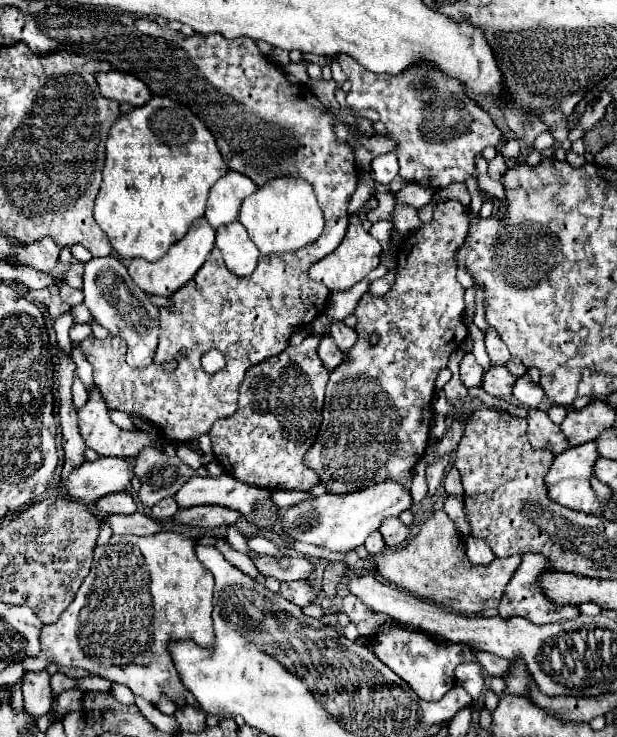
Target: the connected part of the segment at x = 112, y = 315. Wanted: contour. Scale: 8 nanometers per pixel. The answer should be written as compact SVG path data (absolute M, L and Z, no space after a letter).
M93 258L85 264L83 294L91 318L97 324L105 326L111 336L123 338L127 342L127 364L135 368L149 366L153 362L161 334L159 308L151 304L149 296L141 288L137 288L137 284L133 284L133 280L127 274L127 268L115 258Z

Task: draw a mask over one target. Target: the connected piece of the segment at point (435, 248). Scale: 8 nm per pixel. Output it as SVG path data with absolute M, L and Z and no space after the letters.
M447 200L447 202L439 202L435 212L433 212L433 220L423 224L417 232L413 232L411 236L407 236L399 250L397 250L397 276L395 282L391 286L391 290L383 296L373 296L369 292L365 292L361 296L361 300L357 302L355 308L355 316L357 316L357 342L355 346L345 354L343 364L339 364L333 372L331 378L327 382L327 392L325 392L325 406L323 406L323 422L321 428L317 432L317 440L313 442L313 446L309 448L309 452L305 454L305 464L309 468L313 468L319 476L321 476L321 484L327 488L327 492L331 494L349 494L349 492L357 492L361 488L367 488L369 484L379 484L385 480L393 480L397 484L401 484L403 488L411 488L411 480L413 480L413 466L419 462L419 458L423 456L427 442L429 442L429 428L431 428L431 420L433 420L433 410L431 410L431 400L435 394L435 378L439 374L439 370L445 368L449 354L455 350L455 346L459 346L463 342L463 338L467 336L467 326L463 326L463 310L465 310L465 302L463 302L463 286L455 280L455 272L457 272L457 264L453 260L455 250L463 244L465 236L467 236L467 228L469 228L469 218L463 212L463 204L457 200Z

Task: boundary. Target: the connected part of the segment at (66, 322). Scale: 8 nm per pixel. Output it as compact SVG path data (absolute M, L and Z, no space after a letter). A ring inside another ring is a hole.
M65 312L65 314L61 314L57 320L55 320L55 334L57 345L59 346L59 350L63 352L63 354L71 354L71 350L73 348L73 343L69 337L69 331L71 326L73 326L73 316L69 314L69 312Z

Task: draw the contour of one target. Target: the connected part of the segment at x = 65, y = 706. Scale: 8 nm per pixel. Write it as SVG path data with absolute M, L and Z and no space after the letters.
M71 688L71 690L65 690L59 694L59 704L57 704L57 710L51 712L51 720L55 718L61 718L65 716L67 712L71 710L81 710L81 696L85 692L81 688Z

